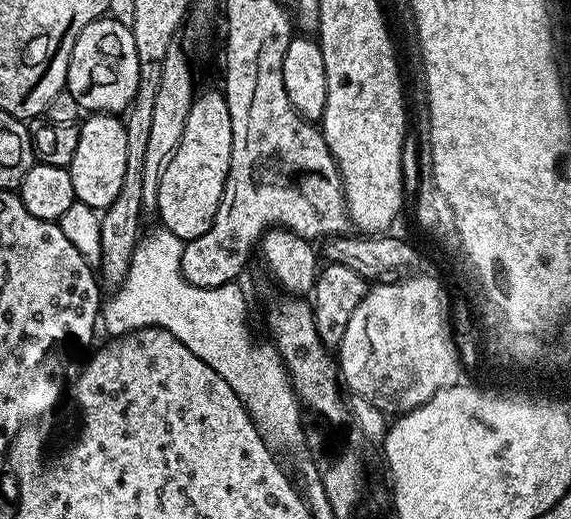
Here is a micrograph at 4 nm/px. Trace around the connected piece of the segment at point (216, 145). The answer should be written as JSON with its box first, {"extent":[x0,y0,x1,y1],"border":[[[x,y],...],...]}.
{"extent":[154,92,233,242],"border":[[[200,92],[191,104],[189,119],[185,119],[185,135],[177,143],[177,151],[167,160],[157,187],[154,208],[159,209],[162,228],[173,231],[183,242],[205,235],[217,215],[225,179],[229,171],[233,123],[227,99],[222,92]]]}

